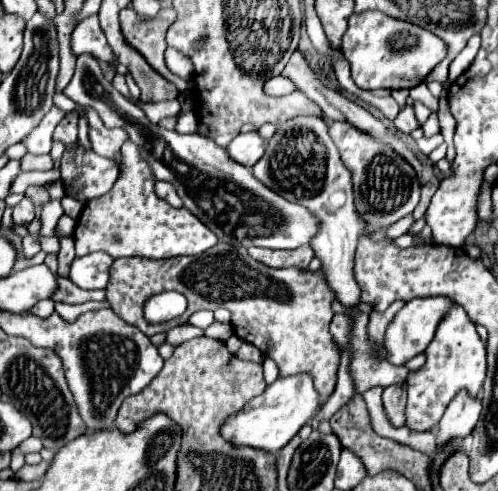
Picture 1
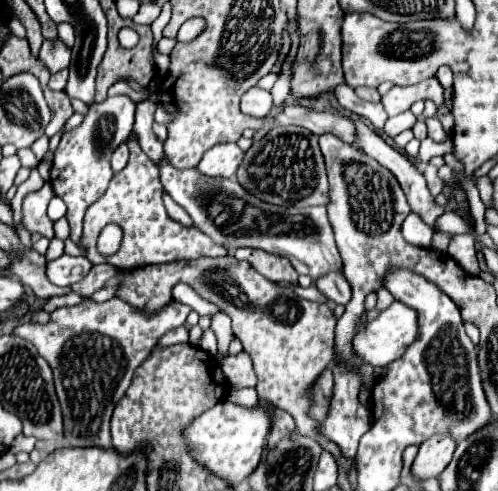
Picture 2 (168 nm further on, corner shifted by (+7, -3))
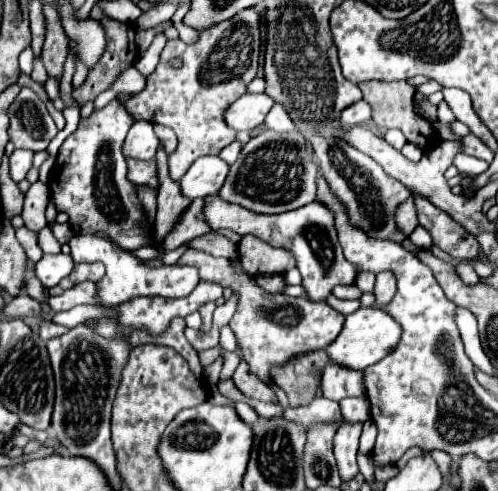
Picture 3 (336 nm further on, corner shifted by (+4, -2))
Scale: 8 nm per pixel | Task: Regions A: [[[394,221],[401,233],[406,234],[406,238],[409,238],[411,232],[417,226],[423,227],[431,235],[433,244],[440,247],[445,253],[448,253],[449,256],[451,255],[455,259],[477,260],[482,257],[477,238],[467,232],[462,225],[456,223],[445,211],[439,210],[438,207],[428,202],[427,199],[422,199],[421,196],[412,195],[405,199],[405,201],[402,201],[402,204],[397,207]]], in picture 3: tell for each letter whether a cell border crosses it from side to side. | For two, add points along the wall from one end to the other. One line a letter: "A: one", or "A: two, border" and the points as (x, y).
A: two, border (414, 196), (413, 200), (419, 225)

